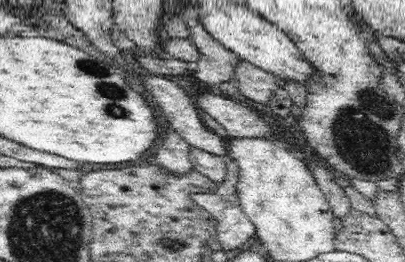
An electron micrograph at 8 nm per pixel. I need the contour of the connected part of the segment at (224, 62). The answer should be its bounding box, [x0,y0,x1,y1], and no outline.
[189,19,240,86]

